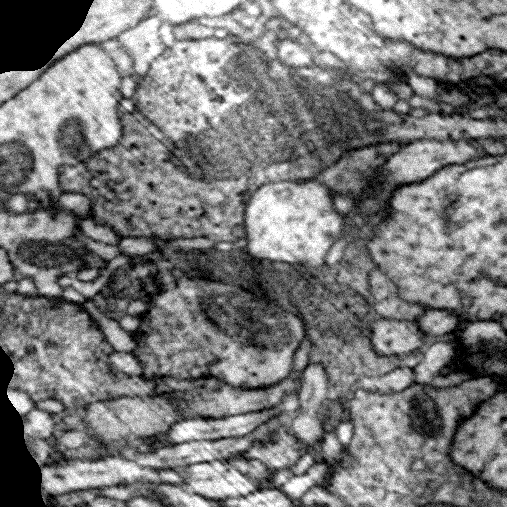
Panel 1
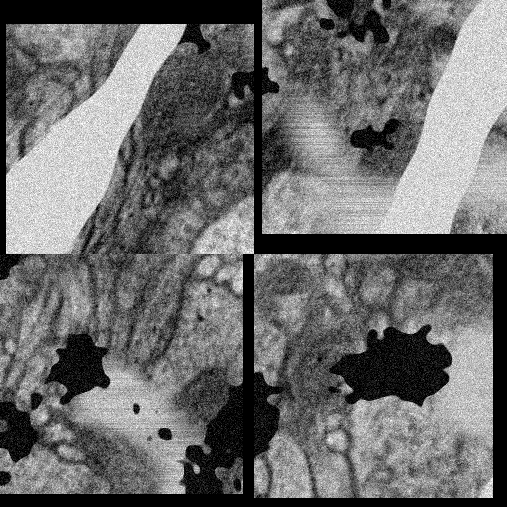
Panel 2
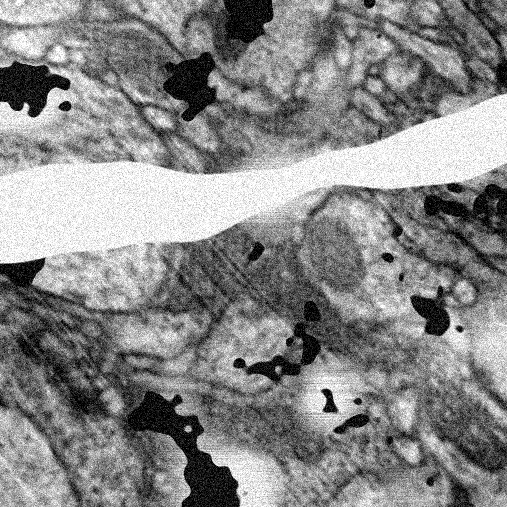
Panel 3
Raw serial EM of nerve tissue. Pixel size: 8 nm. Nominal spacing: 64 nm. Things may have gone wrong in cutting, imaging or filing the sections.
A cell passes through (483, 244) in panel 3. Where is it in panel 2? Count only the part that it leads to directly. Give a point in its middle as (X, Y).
(127, 289)

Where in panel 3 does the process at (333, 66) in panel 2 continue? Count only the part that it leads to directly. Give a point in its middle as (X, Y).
(375, 376)

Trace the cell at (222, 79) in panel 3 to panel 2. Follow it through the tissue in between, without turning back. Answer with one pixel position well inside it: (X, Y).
(332, 290)

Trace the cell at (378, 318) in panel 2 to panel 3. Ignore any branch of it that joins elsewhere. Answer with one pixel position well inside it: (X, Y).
(160, 119)

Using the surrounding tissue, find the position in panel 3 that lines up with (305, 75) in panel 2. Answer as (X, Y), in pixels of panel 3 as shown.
(393, 345)

